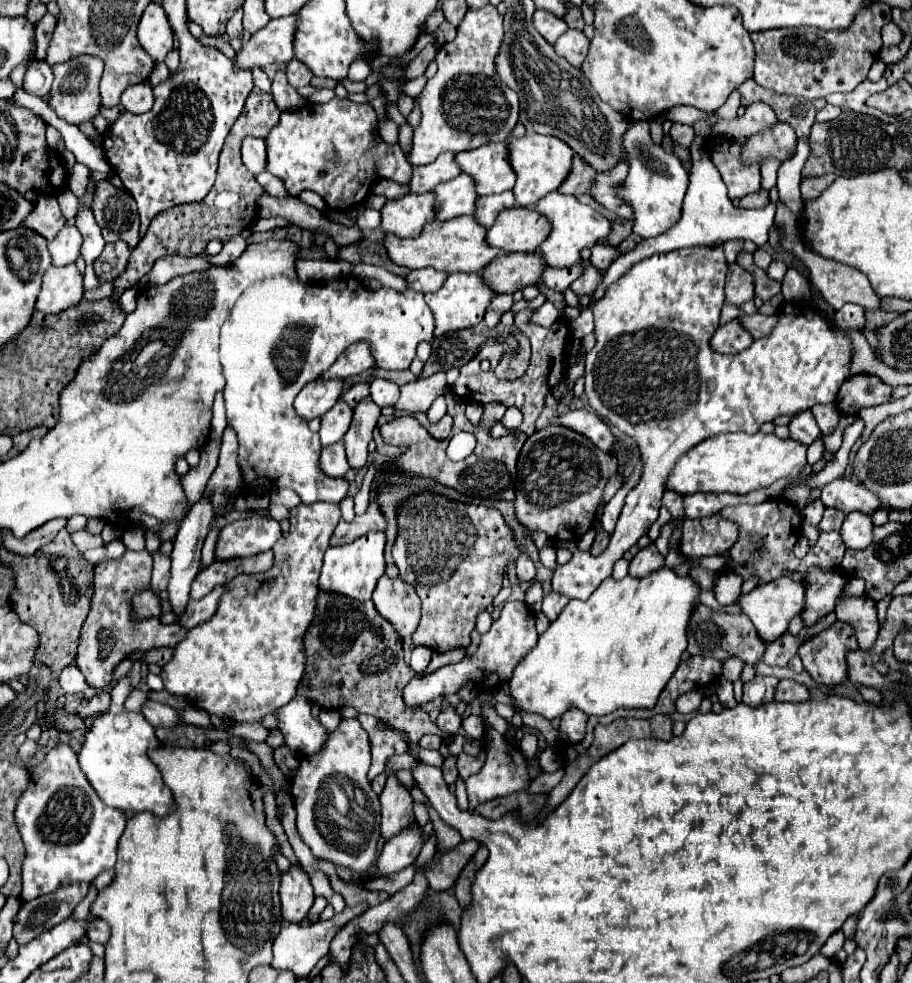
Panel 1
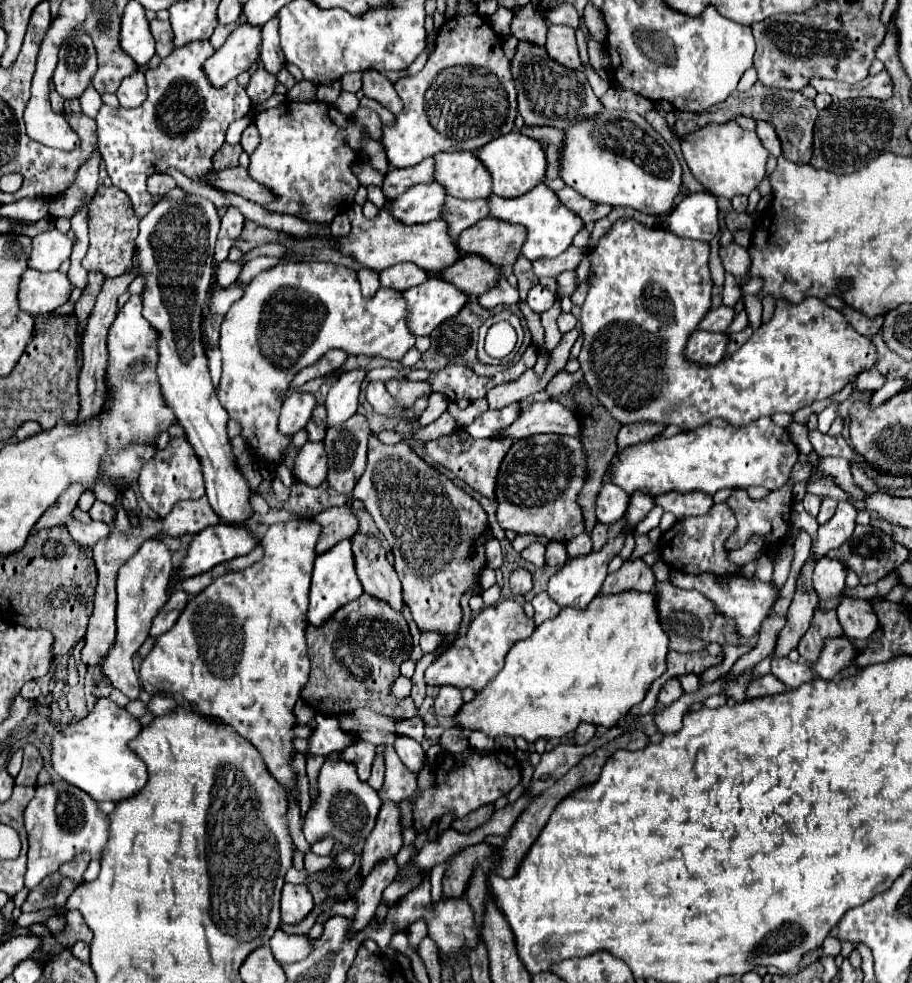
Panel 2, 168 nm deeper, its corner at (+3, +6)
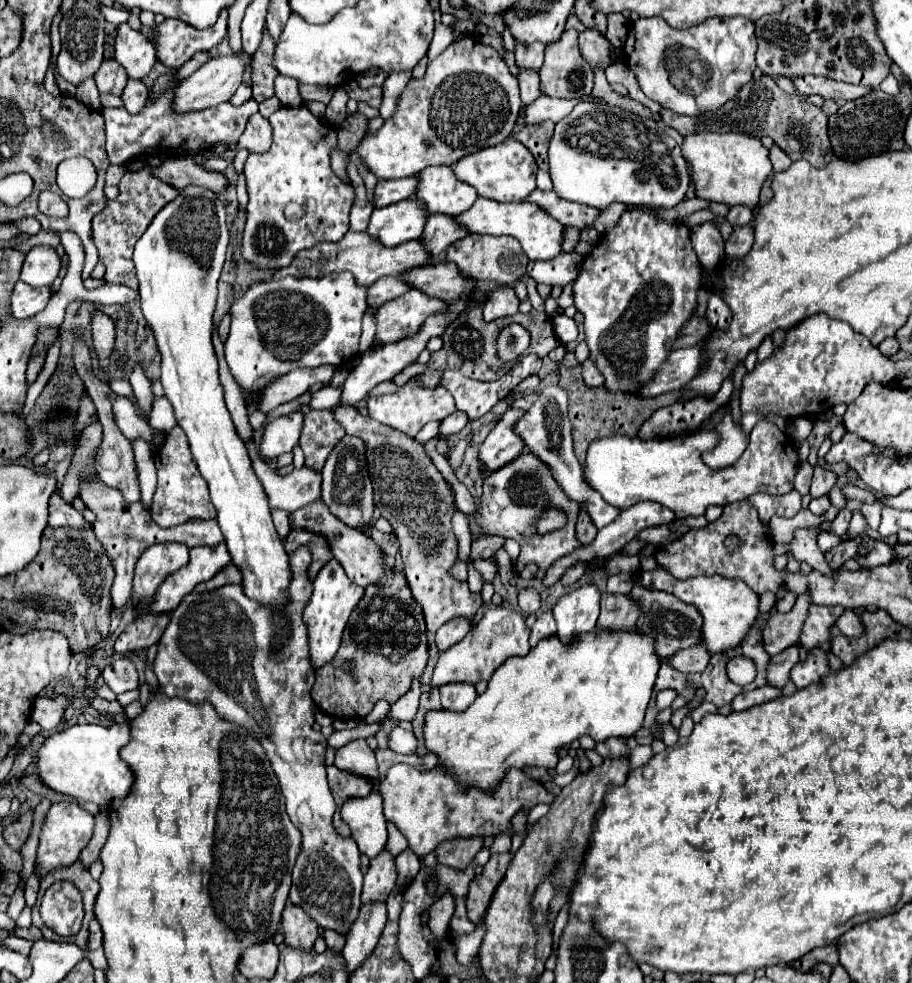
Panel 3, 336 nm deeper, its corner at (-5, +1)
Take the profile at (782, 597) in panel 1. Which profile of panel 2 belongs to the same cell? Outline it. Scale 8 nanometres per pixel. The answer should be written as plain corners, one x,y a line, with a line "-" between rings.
670,571
670,575
672,575
672,583
676,587
700,591
704,597
708,597
716,605
716,611
724,613
726,617
734,617
738,633
748,643
756,639
756,635
760,633
760,627
762,627
764,619
770,615
770,611
774,609
774,603
778,601
778,595
780,595
780,589
774,583
762,583
762,581
754,579
754,577
734,577
728,583
718,585
712,573
688,575
688,573
680,573
680,571

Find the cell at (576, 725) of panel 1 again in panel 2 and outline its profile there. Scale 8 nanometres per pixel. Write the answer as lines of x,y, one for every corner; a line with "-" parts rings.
580,723
580,727
576,727
574,741
576,741
578,745
584,745
584,743
588,743
588,741
592,739
594,731
596,731
596,727
594,727
592,723

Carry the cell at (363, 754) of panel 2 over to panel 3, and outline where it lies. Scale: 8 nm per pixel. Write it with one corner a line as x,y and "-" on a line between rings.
328,766
328,782
330,782
332,796
336,800
338,812
340,812
346,798
362,798
362,796
368,796
372,792
370,780
358,778
358,776
348,774
348,772
340,772
336,766

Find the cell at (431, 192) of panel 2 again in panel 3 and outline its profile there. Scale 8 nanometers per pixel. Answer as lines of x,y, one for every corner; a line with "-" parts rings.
408,198
404,202
374,210
366,232
380,244
394,248
398,244
418,240
426,218
428,214
424,212
422,204
418,204
414,198

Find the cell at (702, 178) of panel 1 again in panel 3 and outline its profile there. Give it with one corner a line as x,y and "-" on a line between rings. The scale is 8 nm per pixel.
704,222
692,228
690,238
702,268
714,268
720,264
720,260
724,258
724,240
714,224

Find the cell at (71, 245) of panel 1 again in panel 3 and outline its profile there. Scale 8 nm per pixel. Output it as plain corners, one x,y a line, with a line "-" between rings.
38,246
26,254
20,280
34,288
52,286
54,280
58,278
58,270
60,270
60,258
54,252
54,248

